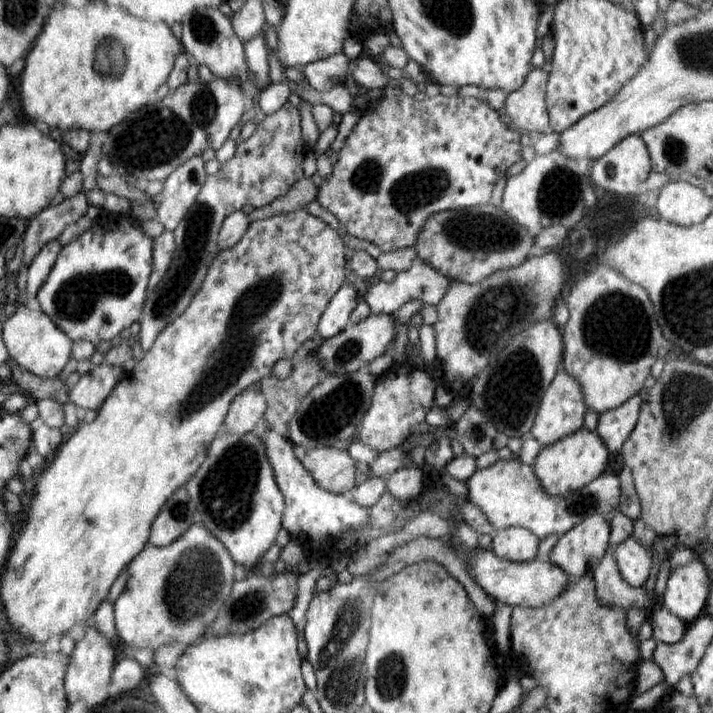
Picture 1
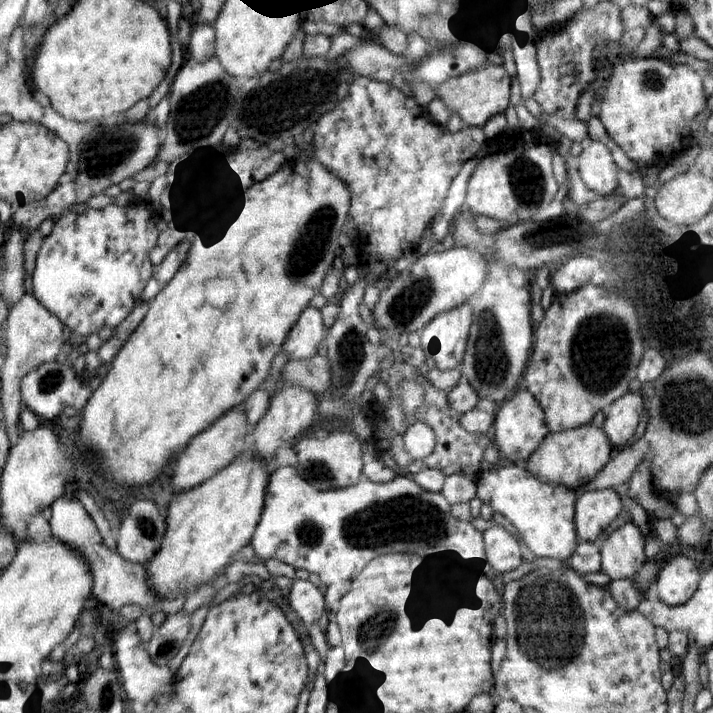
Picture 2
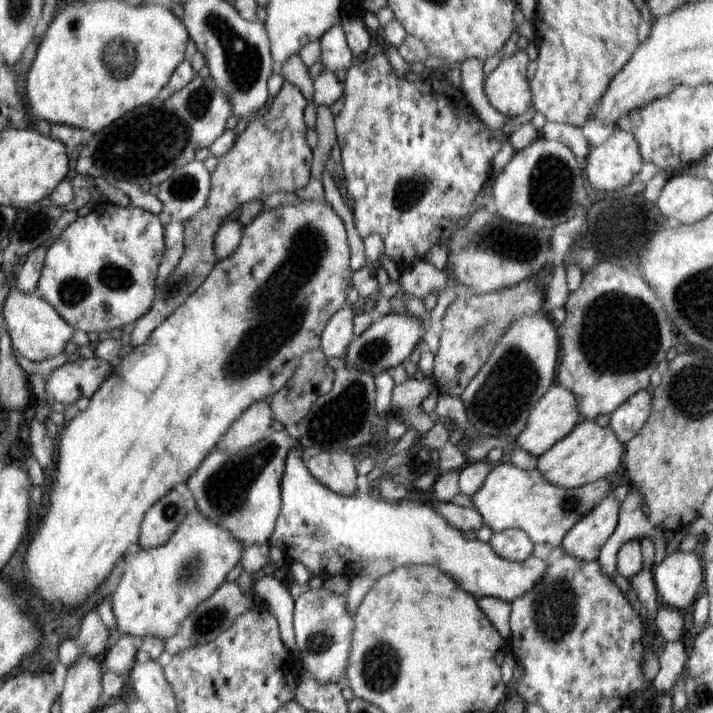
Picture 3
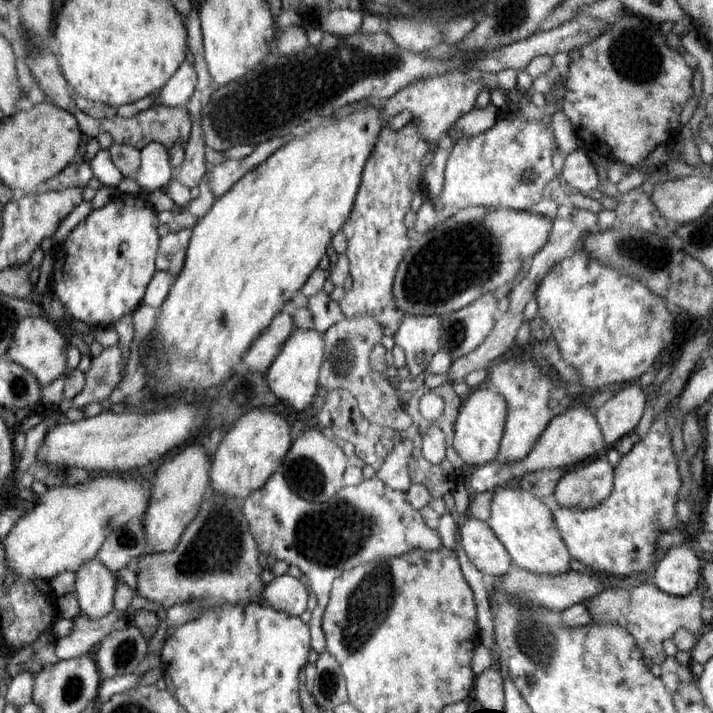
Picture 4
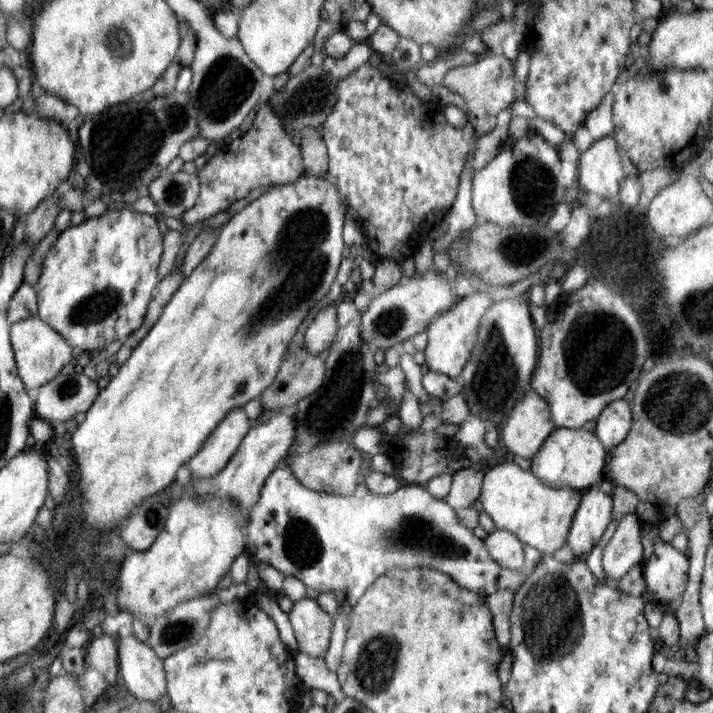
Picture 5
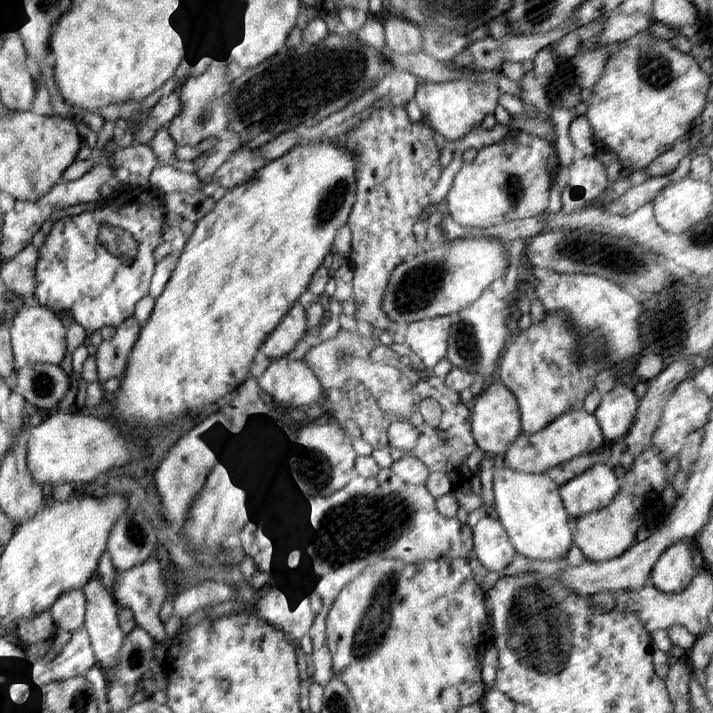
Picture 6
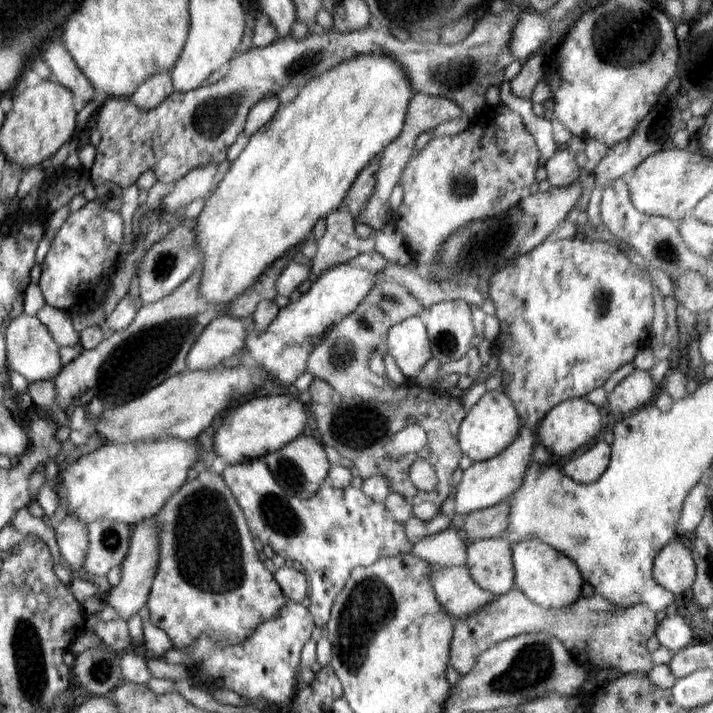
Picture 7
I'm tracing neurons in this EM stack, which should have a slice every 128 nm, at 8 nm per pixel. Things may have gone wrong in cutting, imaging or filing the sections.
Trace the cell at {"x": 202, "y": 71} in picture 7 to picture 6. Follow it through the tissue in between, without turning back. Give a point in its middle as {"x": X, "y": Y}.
{"x": 260, "y": 5}

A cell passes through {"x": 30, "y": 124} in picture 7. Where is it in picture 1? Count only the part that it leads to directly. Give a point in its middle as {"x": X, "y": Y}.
{"x": 17, "y": 173}

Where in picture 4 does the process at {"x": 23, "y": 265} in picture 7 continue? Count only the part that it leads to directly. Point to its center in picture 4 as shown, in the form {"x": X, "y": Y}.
{"x": 35, "y": 217}

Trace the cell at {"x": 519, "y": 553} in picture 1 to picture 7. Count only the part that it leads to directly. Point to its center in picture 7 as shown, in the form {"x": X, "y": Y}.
{"x": 489, "y": 561}

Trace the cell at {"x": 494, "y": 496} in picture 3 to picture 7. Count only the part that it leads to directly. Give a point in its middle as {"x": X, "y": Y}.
{"x": 552, "y": 581}

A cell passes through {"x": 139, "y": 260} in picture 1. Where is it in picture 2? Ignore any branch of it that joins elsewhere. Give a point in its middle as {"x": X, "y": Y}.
{"x": 93, "y": 270}

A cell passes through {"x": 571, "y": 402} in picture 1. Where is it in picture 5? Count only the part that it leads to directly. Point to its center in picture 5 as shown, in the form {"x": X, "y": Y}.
{"x": 524, "y": 433}

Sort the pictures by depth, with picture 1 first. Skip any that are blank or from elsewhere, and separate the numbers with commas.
1, 3, 5, 2, 6, 4, 7

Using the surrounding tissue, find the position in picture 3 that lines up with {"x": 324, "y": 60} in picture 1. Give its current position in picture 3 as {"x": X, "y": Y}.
{"x": 327, "y": 35}

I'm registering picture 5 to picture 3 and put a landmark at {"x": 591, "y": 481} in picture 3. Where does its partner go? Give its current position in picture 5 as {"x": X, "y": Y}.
{"x": 582, "y": 486}

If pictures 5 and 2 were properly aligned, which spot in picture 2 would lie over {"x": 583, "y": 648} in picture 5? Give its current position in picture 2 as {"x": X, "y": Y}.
{"x": 589, "y": 650}

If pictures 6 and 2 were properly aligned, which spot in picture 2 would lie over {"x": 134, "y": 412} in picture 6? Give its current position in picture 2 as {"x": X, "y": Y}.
{"x": 125, "y": 416}

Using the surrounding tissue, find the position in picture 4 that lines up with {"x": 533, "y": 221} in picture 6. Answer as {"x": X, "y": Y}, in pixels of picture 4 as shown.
{"x": 539, "y": 209}

